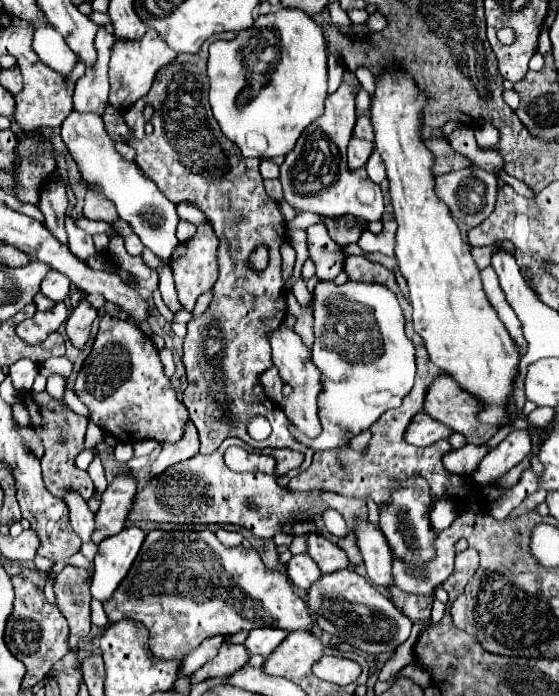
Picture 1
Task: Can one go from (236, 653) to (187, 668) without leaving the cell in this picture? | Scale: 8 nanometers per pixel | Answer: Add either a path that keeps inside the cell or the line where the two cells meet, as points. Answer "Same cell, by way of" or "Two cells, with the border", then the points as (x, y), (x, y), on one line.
Two cells, with the border (191, 677), (196, 670), (199, 670), (216, 656), (224, 639)

